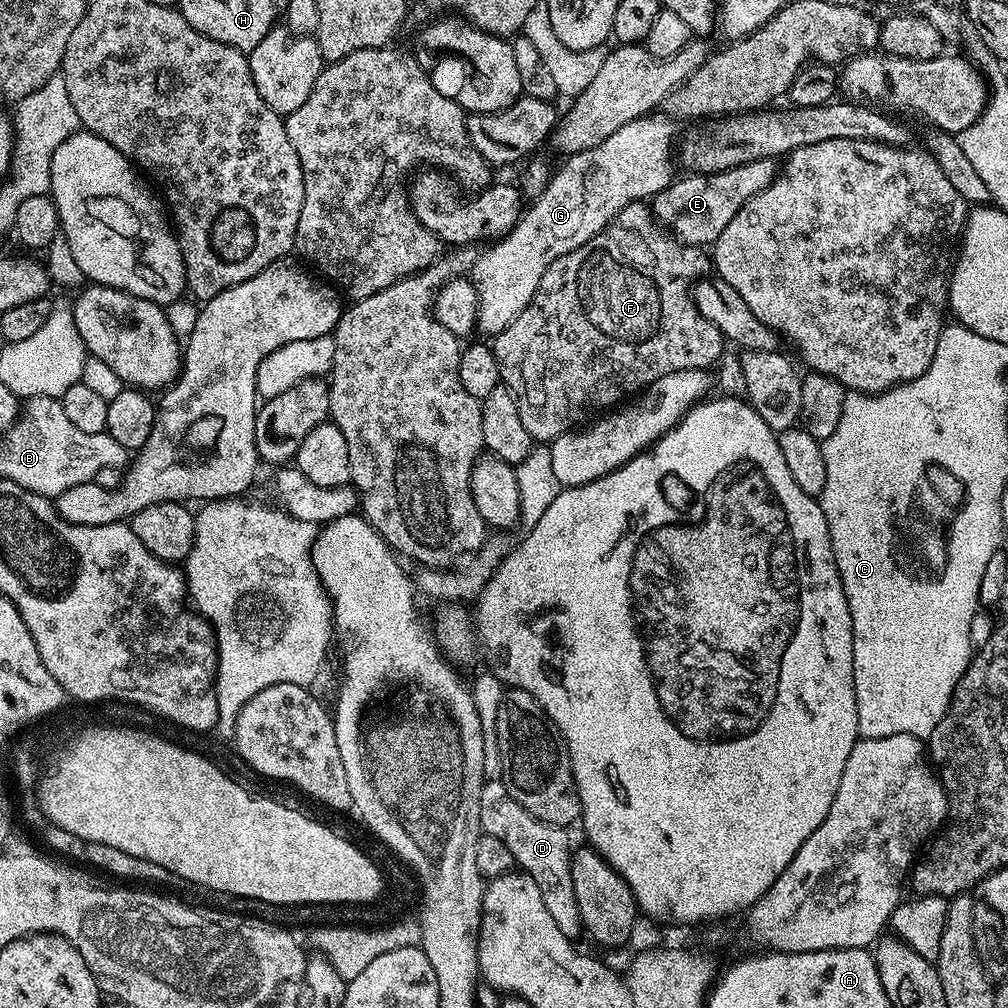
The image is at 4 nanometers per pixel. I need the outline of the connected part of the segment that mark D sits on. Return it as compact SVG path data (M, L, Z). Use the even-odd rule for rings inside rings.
M495 779L485 782L480 795L480 826L483 834L500 838L506 844L515 863L530 878L534 878L542 894L542 902L546 902L546 910L550 910L550 918L558 922L558 930L562 930L562 934L566 934L569 940L579 941L582 925L578 914L578 898L574 898L574 878L570 878L574 848L573 845L568 845L569 833L563 828L534 818L508 793L503 779Z

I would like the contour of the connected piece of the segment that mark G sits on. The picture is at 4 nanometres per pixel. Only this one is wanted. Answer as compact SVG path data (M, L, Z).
M663 114L646 115L641 120L635 120L626 126L622 126L622 130L614 130L614 134L610 134L610 138L606 138L606 142L598 142L598 146L594 146L590 150L571 153L571 155L565 159L568 161L566 161L557 172L555 169L555 172L551 175L551 178L548 181L548 185L544 187L544 192L540 196L535 197L533 204L536 205L534 205L529 212L527 209L527 211L521 215L520 221L516 223L515 228L513 228L507 236L495 241L495 243L489 247L492 248L489 252L482 252L477 257L476 263L472 266L470 279L472 283L475 284L477 292L480 293L478 328L481 333L483 331L489 332L489 337L494 338L502 330L506 330L506 326L510 326L510 322L514 322L514 318L518 318L518 314L522 314L522 310L526 310L526 306L532 301L534 294L538 290L538 286L542 282L542 274L546 274L546 270L553 262L558 258L562 258L566 254L570 254L570 250L578 250L578 246L590 242L590 238L597 236L628 204L647 201L649 198L657 196L667 184L672 183L674 179L674 173L672 173L672 156L674 160L674 148L672 152L672 135L676 132L676 128L672 124L675 123Z

